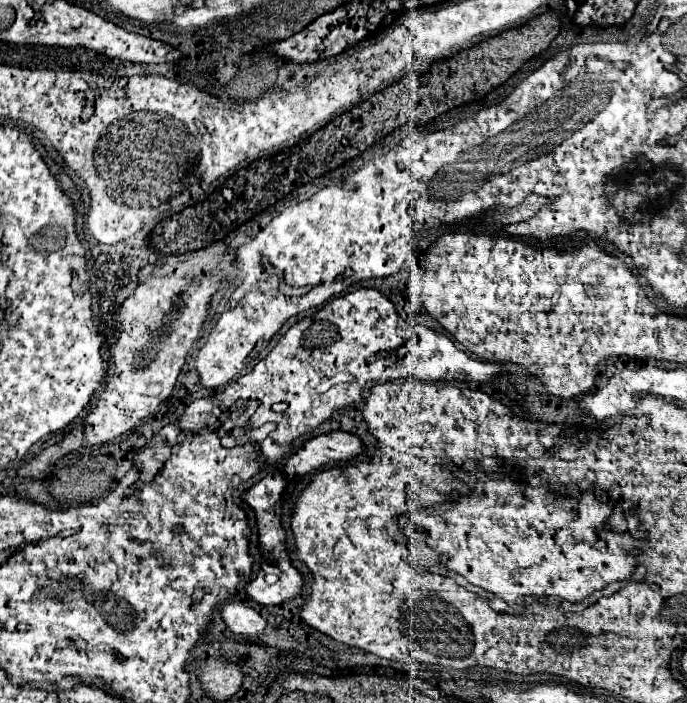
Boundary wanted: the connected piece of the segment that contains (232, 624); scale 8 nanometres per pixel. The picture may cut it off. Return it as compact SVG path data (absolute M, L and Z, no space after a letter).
M229 600L221 604L219 612L228 628L236 633L245 636L257 636L265 629L265 618L253 610L251 606L245 606L239 600Z

